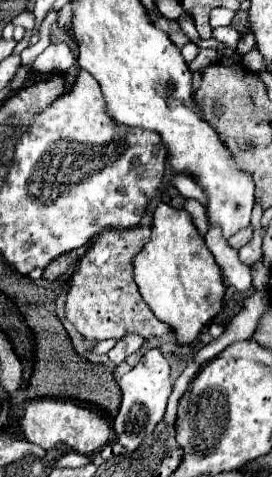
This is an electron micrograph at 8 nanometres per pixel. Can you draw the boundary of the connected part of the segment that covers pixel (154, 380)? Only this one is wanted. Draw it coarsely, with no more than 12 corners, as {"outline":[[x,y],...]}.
{"outline":[[148,350],[120,378],[116,442],[100,456],[132,452],[164,418],[170,366]]}

